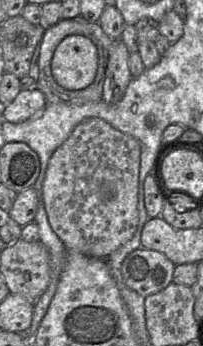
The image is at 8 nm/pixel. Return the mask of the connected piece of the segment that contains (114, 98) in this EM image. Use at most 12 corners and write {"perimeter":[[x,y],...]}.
{"perimeter":[[113,40],[102,100],[116,104],[132,80],[129,51]]}

